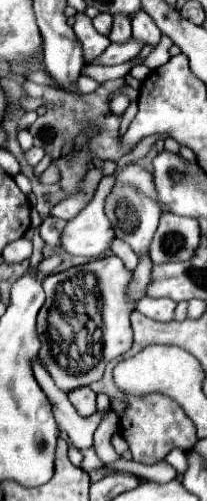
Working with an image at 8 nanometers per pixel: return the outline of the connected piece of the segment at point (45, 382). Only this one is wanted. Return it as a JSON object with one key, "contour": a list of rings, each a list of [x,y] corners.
{"contour":[[[34,361],[34,377],[40,383],[42,391],[48,395],[52,407],[54,407],[54,415],[56,415],[56,425],[62,433],[66,433],[70,437],[70,441],[74,443],[74,447],[78,449],[88,449],[94,447],[94,431],[102,421],[104,413],[94,413],[90,417],[82,417],[76,407],[68,401],[66,393],[60,391],[56,387],[56,383],[52,383],[52,377],[46,375],[44,367]]]}

